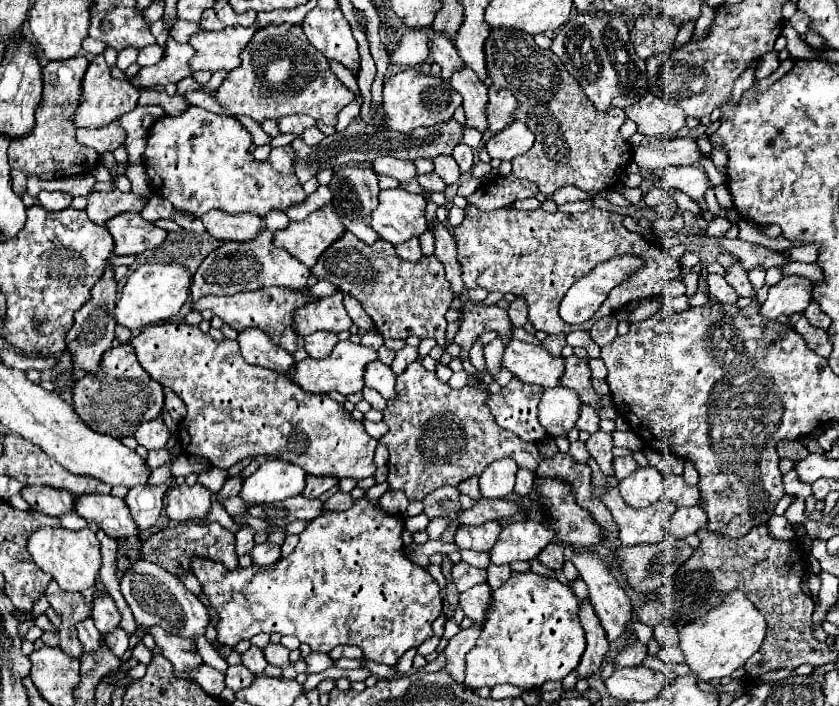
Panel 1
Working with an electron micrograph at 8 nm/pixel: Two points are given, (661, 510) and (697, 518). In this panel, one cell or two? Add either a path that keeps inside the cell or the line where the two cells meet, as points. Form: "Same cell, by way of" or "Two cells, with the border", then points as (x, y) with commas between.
Two cells, with the border (667, 534), (667, 528), (668, 523), (670, 522), (670, 517), (674, 514), (674, 511), (676, 511), (677, 508)

